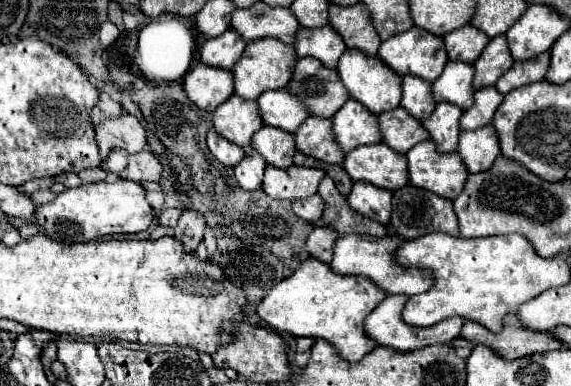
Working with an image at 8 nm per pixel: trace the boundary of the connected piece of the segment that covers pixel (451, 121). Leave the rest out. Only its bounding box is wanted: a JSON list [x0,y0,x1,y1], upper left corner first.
[422,101,462,153]

